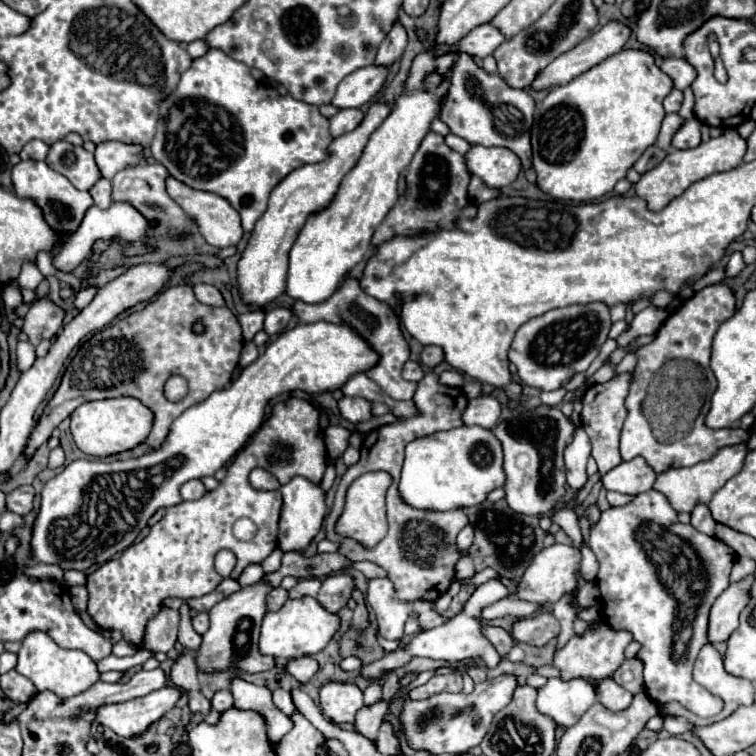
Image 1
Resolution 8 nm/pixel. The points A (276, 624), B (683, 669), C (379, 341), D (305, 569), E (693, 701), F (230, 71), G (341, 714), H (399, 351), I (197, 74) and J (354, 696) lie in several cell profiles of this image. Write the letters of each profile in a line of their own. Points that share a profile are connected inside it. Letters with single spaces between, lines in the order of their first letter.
A
B E
C H
D
F I
G J

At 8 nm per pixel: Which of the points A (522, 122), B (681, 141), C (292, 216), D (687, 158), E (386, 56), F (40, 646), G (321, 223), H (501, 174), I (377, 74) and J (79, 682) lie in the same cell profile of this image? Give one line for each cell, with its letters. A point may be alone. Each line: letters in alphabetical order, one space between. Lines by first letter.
A
B
C
D
E
F J
G
H
I

